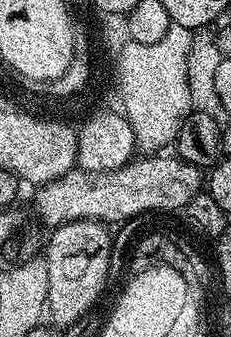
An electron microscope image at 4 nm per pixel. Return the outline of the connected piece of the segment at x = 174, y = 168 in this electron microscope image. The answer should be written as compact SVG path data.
M155 153L150 157L143 157L143 160L132 161L126 166L113 172L87 172L80 169L70 171L62 175L60 179L54 179L51 183L42 184L38 188L39 196L35 199L35 207L39 210L38 218L44 224L48 223L51 229L61 226L63 223L76 223L82 219L89 219L104 225L123 225L126 219L135 219L146 211L179 211L182 212L187 204L195 200L205 187L205 175L200 168L193 163L186 163L185 160L172 157L166 159L163 153Z

